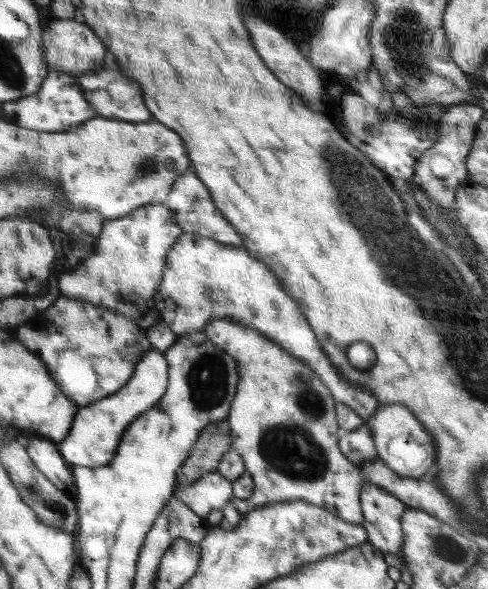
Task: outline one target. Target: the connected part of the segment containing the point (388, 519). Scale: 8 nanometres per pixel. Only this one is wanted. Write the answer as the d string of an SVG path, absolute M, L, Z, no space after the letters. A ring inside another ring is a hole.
M368 481L362 486L360 501L367 541L384 553L398 554L404 563L401 519L409 505Z

